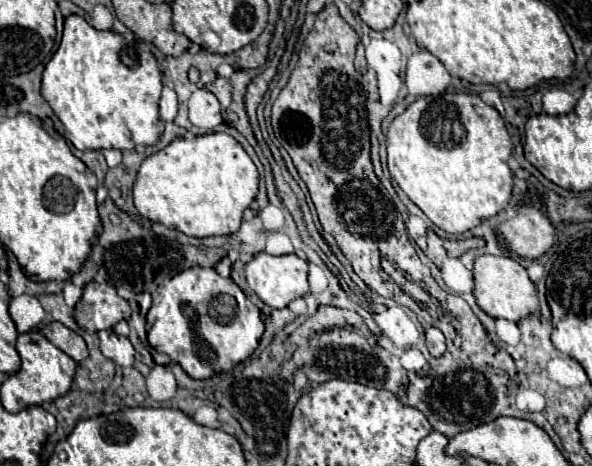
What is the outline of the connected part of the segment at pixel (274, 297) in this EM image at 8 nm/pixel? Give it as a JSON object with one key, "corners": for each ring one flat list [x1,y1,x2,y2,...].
{"corners":[[266,252,256,254,244,268,244,276,252,292,268,304,270,308,286,308,294,298,300,298,308,294,308,262,298,258,296,254,286,254,286,256,270,256]]}

